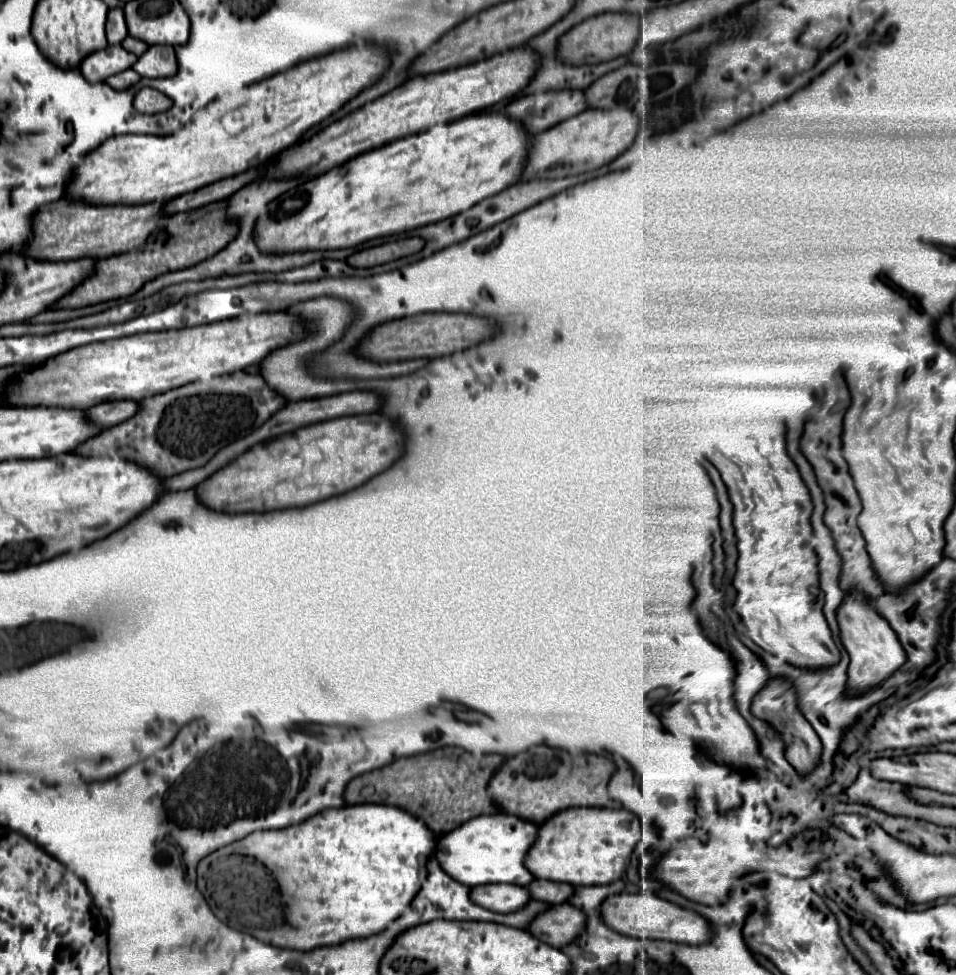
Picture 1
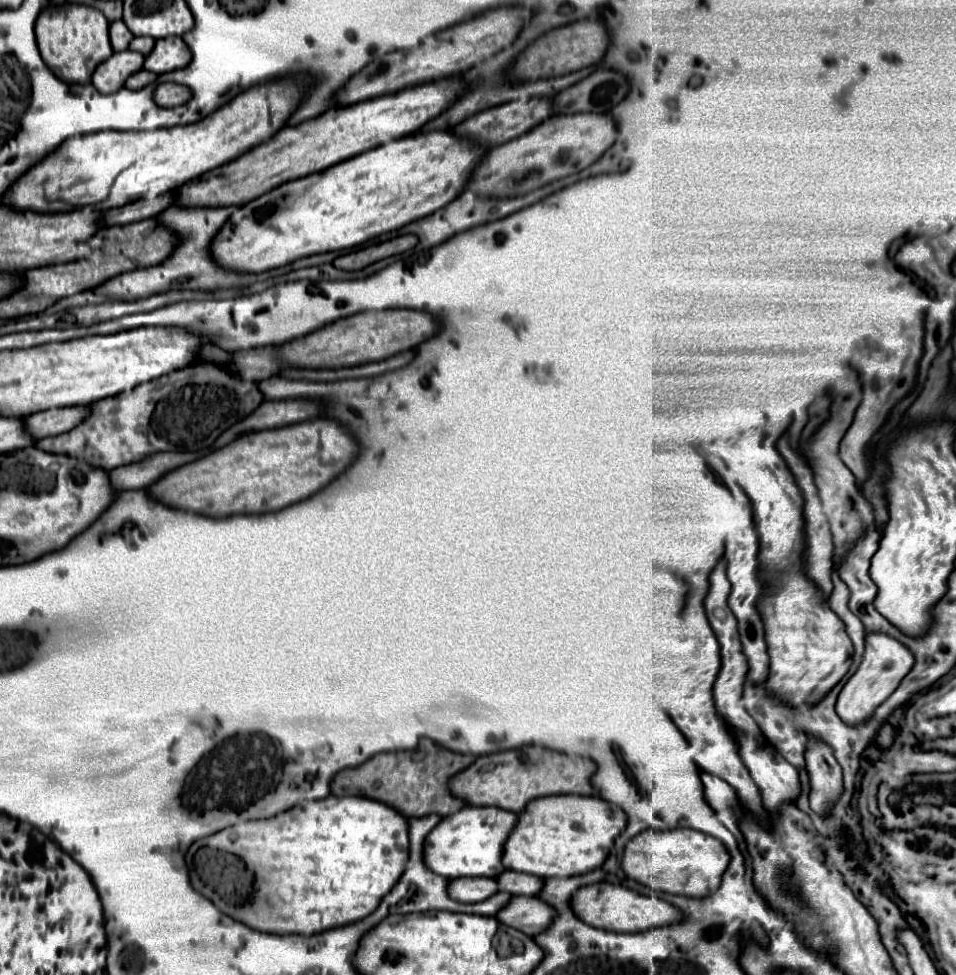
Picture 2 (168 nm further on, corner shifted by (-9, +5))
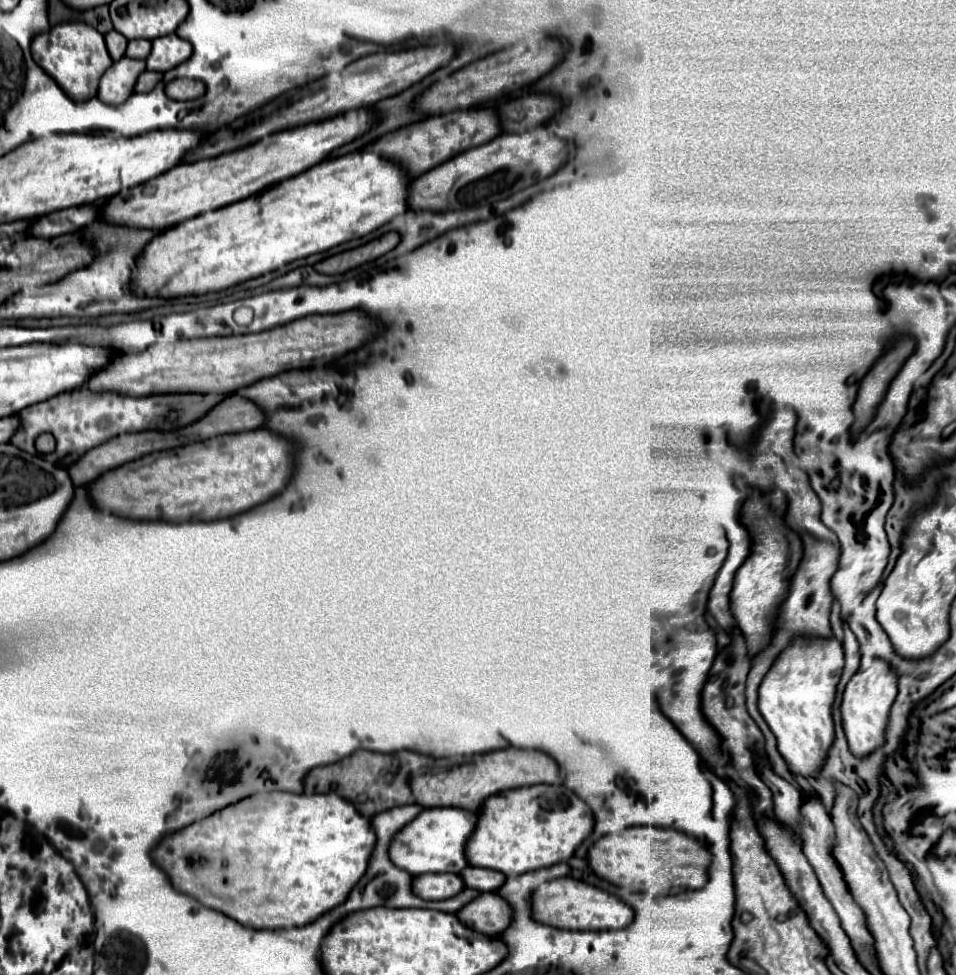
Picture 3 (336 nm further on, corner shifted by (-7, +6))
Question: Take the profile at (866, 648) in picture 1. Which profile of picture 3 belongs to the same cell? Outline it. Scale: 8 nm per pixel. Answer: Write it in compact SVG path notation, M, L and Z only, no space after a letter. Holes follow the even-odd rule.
M874 658L872 666L860 668L850 678L850 682L846 684L844 696L842 696L840 714L842 714L844 734L848 738L848 746L850 746L852 754L866 756L884 742L888 712L890 712L890 706L896 698L896 690L898 690L898 674L896 674L894 666L882 658Z

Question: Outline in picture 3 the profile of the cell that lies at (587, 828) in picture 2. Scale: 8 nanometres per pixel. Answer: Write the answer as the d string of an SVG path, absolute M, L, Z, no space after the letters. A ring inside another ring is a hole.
M526 786L502 792L486 802L480 826L470 838L470 864L520 876L566 862L592 834L596 824L592 808L566 786Z

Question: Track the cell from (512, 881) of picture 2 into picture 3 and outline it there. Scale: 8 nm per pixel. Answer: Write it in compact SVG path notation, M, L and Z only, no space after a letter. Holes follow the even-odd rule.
M470 866L470 870L462 870L460 876L464 878L468 888L474 888L478 892L496 892L506 882L506 876L502 872L490 868L476 868L476 866Z

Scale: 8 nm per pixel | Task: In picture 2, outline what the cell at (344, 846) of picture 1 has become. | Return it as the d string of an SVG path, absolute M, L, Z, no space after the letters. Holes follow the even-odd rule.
M334 795L318 801L300 801L288 811L268 819L252 819L236 827L226 827L220 833L194 841L186 855L190 883L200 895L210 899L224 915L256 931L276 935L312 935L364 919L394 887L406 861L408 823L398 811L366 797ZM244 869L252 873L252 883L244 883Z

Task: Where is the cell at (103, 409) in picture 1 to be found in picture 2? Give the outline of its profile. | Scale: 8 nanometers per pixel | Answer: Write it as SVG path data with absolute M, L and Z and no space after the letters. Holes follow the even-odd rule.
M62 407L62 409L48 409L40 413L32 413L22 417L24 423L28 423L28 431L40 437L50 437L50 435L60 435L64 431L70 431L76 427L88 413L88 407Z

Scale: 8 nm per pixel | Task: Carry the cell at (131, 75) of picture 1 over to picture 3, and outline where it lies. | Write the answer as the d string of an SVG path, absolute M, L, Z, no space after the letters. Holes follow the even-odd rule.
M144 70L144 72L138 76L138 82L136 82L136 86L134 86L134 92L150 92L160 78L162 78L160 72Z

